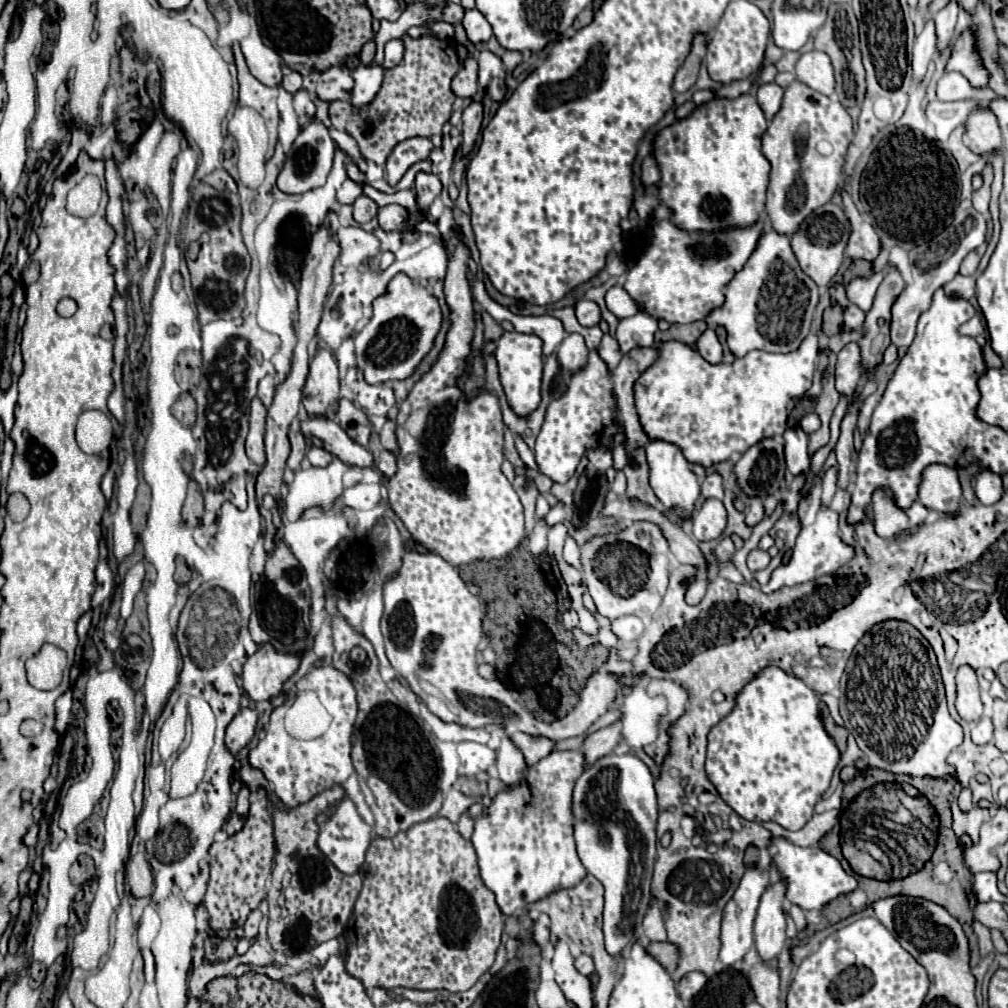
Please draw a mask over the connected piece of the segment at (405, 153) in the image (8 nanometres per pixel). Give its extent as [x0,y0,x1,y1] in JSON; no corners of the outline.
[385,137,433,185]

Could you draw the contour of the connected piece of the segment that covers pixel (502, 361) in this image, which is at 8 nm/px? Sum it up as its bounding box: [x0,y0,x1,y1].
[497,331,543,415]

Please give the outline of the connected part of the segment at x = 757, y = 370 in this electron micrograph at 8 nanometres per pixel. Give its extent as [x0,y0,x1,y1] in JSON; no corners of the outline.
[635,331,819,469]

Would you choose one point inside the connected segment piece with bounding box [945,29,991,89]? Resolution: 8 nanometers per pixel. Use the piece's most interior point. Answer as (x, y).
(964, 59)

